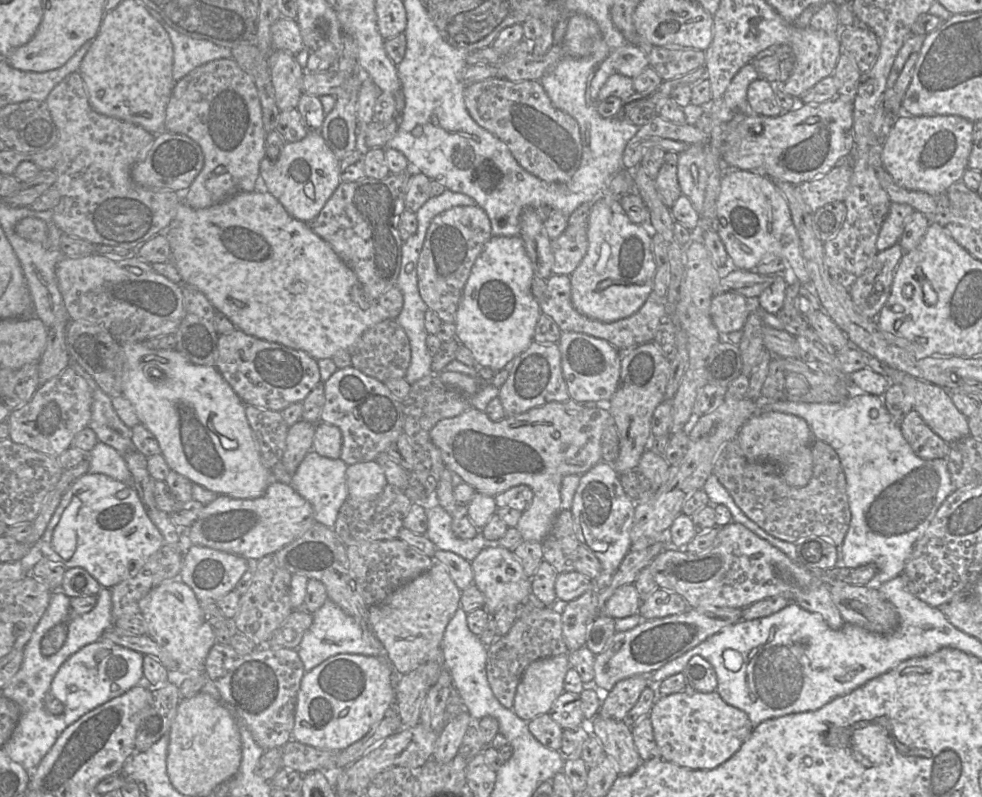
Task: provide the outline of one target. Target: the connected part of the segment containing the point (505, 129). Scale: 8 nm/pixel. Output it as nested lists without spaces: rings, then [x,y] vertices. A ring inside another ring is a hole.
[[[490,77],[467,85],[463,97],[473,120],[502,140],[527,172],[546,182],[566,183],[578,170],[582,157],[579,125],[572,116],[553,106],[539,81],[511,81],[502,77]]]

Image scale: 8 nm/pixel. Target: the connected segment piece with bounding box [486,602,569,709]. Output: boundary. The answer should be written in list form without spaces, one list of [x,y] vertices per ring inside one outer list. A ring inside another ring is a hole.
[[[560,603],[551,607],[533,609],[527,616],[518,616],[511,629],[487,646],[486,674],[490,688],[497,700],[508,709],[513,708],[517,686],[525,669],[534,661],[567,655],[569,650],[563,640]]]

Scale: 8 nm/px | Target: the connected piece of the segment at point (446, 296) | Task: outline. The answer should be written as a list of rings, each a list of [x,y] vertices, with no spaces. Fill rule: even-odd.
[[[478,205],[455,206],[432,219],[417,263],[417,280],[420,297],[442,322],[455,322],[472,266],[491,237],[489,217]]]

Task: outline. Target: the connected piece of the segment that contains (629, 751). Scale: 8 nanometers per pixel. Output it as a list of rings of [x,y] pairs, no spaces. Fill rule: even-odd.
[[[596,715],[587,722],[591,733],[601,742],[605,754],[613,759],[620,776],[629,776],[642,764],[631,729],[623,721]]]

